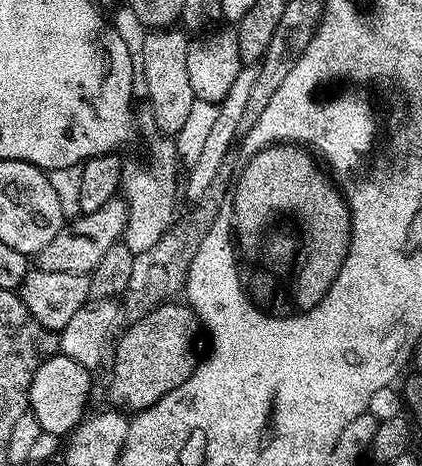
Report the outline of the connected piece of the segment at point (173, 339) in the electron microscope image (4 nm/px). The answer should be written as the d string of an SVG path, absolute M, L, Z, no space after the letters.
M166 301L151 309L141 320L136 320L125 327L121 340L117 343L117 352L113 355L113 376L109 379L109 399L114 408L124 409L129 413L136 413L155 405L171 389L179 389L187 377L197 367L199 354L193 346L197 343L199 320L188 302Z

